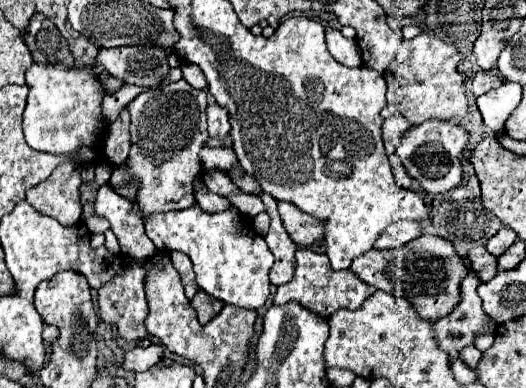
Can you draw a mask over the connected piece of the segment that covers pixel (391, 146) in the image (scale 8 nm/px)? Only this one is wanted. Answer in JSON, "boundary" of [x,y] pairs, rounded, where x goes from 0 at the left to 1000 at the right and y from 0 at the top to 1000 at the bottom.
{"boundary":[[[751,294],[751,299],[732,309],[732,320],[728,320],[728,366],[732,366],[732,387],[736,387],[740,407],[751,402],[751,387],[755,387],[762,356],[770,351],[770,340],[778,330],[781,330],[781,320],[774,320],[774,309],[762,294]]]}

